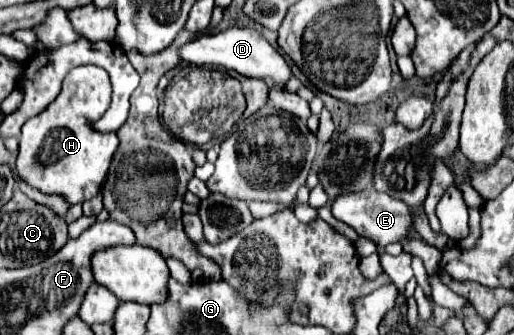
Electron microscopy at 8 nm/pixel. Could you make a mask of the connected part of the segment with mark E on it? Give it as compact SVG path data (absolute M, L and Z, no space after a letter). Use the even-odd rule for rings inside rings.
M374 189L338 195L330 203L330 211L338 221L352 227L360 237L372 239L380 249L384 249L390 243L402 241L412 233L412 213L410 213L408 205L398 201L398 199L392 199L386 193L378 193Z

